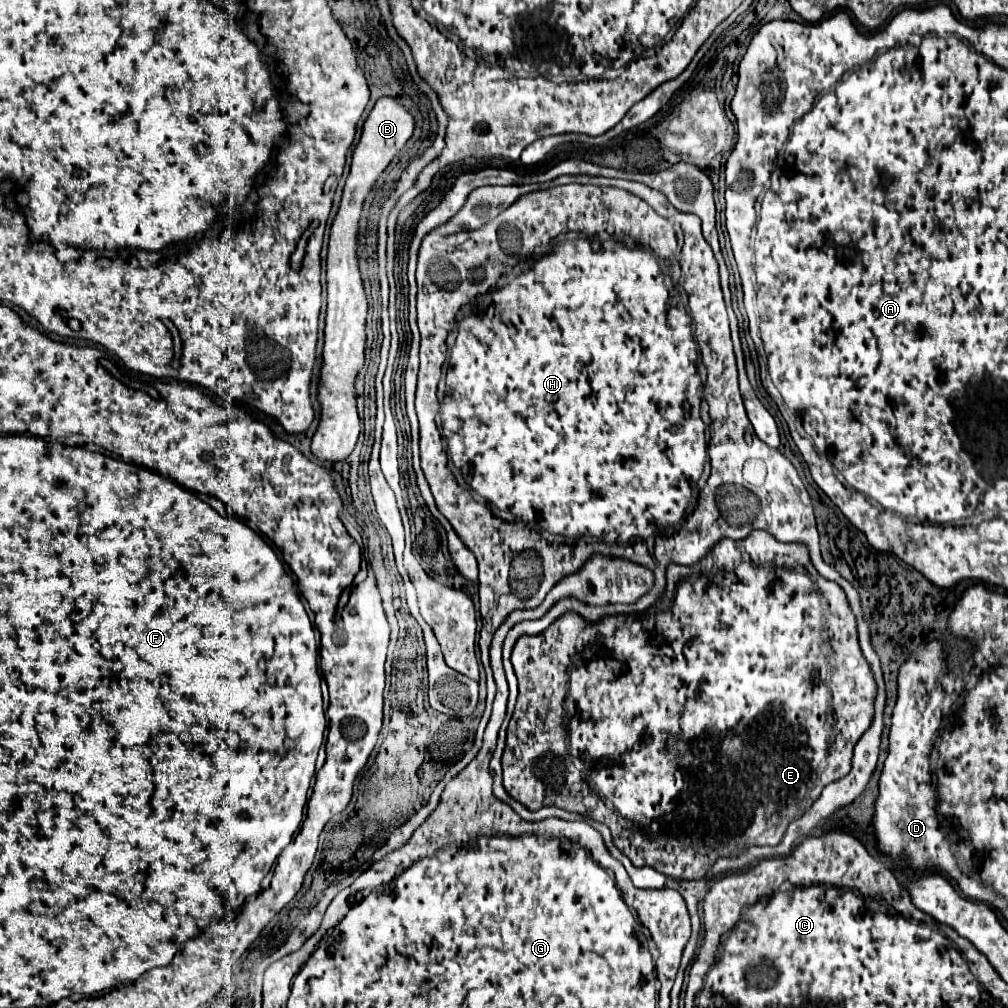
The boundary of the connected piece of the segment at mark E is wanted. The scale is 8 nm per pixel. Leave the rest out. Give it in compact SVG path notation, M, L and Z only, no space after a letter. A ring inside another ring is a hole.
M754 530L744 540L728 540L728 538L726 542L720 540L714 548L710 548L706 558L702 558L698 564L692 566L670 564L666 574L674 582L676 590L672 604L664 610L654 608L646 614L630 616L634 620L618 628L612 636L602 636L600 632L596 634L592 630L592 624L588 624L578 614L564 614L562 618L552 622L542 634L520 636L512 650L512 666L518 676L520 694L508 726L508 740L502 756L506 792L532 812L540 810L542 806L558 806L568 812L578 812L582 816L590 816L598 822L604 822L612 830L614 844L630 858L630 862L636 868L650 866L678 880L700 880L706 876L706 872L718 858L740 856L750 846L766 846L766 844L776 846L778 842L782 842L788 824L810 810L810 806L820 796L825 785L850 772L854 744L870 728L874 720L874 698L876 698L874 674L860 650L856 616L852 614L850 604L846 602L846 594L838 586L826 592L826 602L830 602L830 618L826 618L822 604L824 596L818 590L816 582L810 578L810 574L802 570L802 566L810 570L810 574L818 574L810 562L808 548L804 544L796 542L782 544L766 530ZM746 556L752 562L742 562ZM762 562L778 562L778 566L774 564L768 566ZM828 630L830 630L830 642L826 642Z

